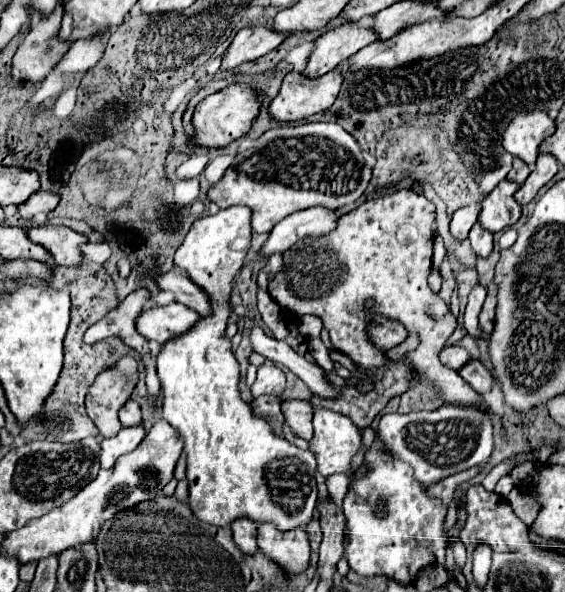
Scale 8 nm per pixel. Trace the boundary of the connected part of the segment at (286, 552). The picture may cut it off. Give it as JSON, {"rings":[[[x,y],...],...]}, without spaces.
{"rings":[[[270,523],[258,525],[258,549],[268,559],[278,563],[286,573],[304,573],[310,565],[310,543],[308,543],[308,535],[304,529],[294,529],[294,531],[282,533]]]}

